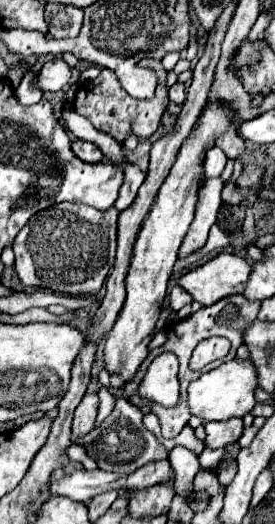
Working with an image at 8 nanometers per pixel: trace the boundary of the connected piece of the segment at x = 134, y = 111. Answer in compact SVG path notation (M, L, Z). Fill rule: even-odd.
M141 59L139 66L152 68L157 73L158 87L156 87L156 95L150 101L140 101L130 97L122 87L120 81L116 77L114 71L110 69L102 69L100 75L92 81L86 81L74 97L74 109L84 115L98 131L104 131L108 135L112 135L118 143L122 143L128 133L134 133L138 139L148 139L160 125L160 119L164 115L164 111L168 107L164 107L164 97L168 97L168 87L166 87L166 75L168 71L163 68L159 59Z

